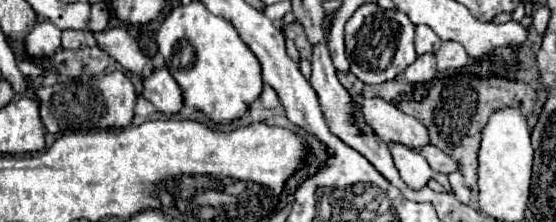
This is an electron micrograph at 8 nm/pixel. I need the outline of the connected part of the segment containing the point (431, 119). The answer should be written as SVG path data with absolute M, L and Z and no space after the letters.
M346 71L346 73L338 73L338 79L354 95L360 95L364 99L366 97L382 97L382 99L398 105L398 109L402 109L406 115L418 117L418 121L422 121L422 125L426 125L426 129L428 129L430 145L442 149L458 163L458 171L462 173L464 185L468 189L476 189L480 131L486 125L488 117L502 107L516 107L524 115L530 115L532 107L534 107L534 99L536 99L536 91L528 83L512 81L512 79L504 79L504 77L482 77L476 73L456 73L456 75L442 77L436 83L430 83L426 95L420 101L402 97L402 89L404 89L404 85L408 85L408 83L404 83L402 77L396 77L392 81L380 83L380 85L366 85L366 83L358 81L358 77L354 77L350 71Z

